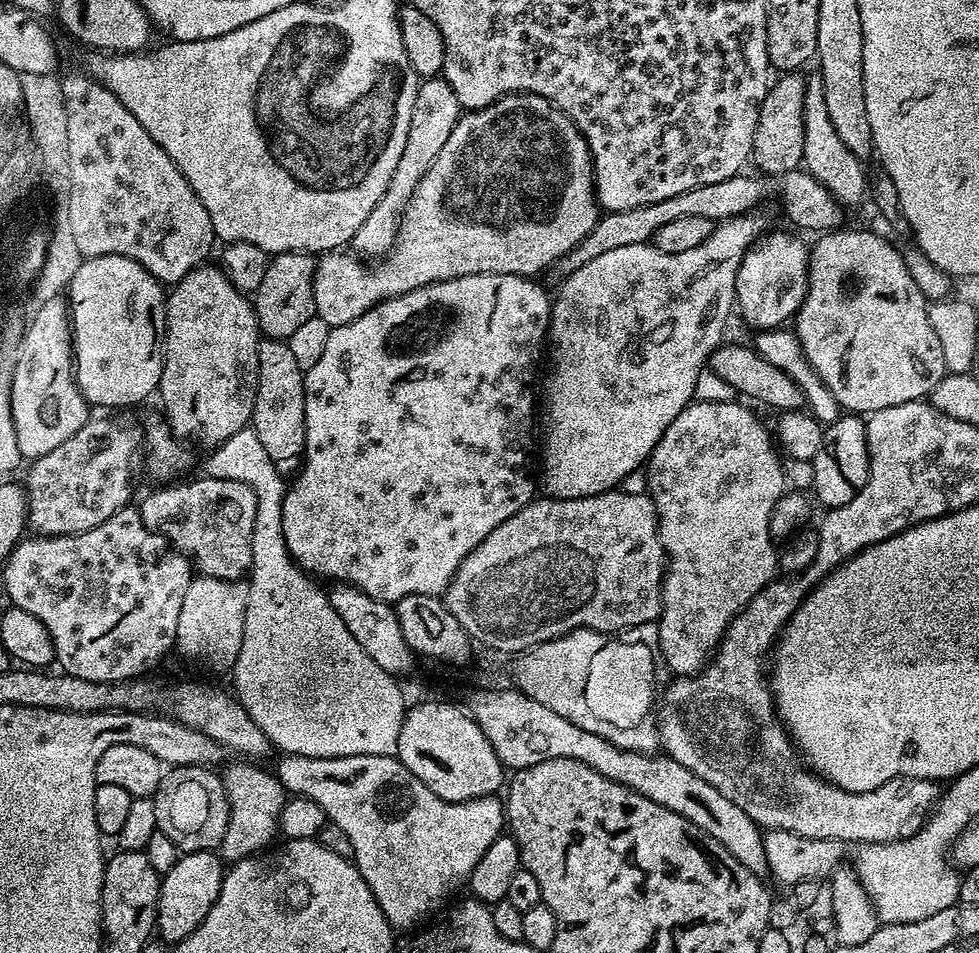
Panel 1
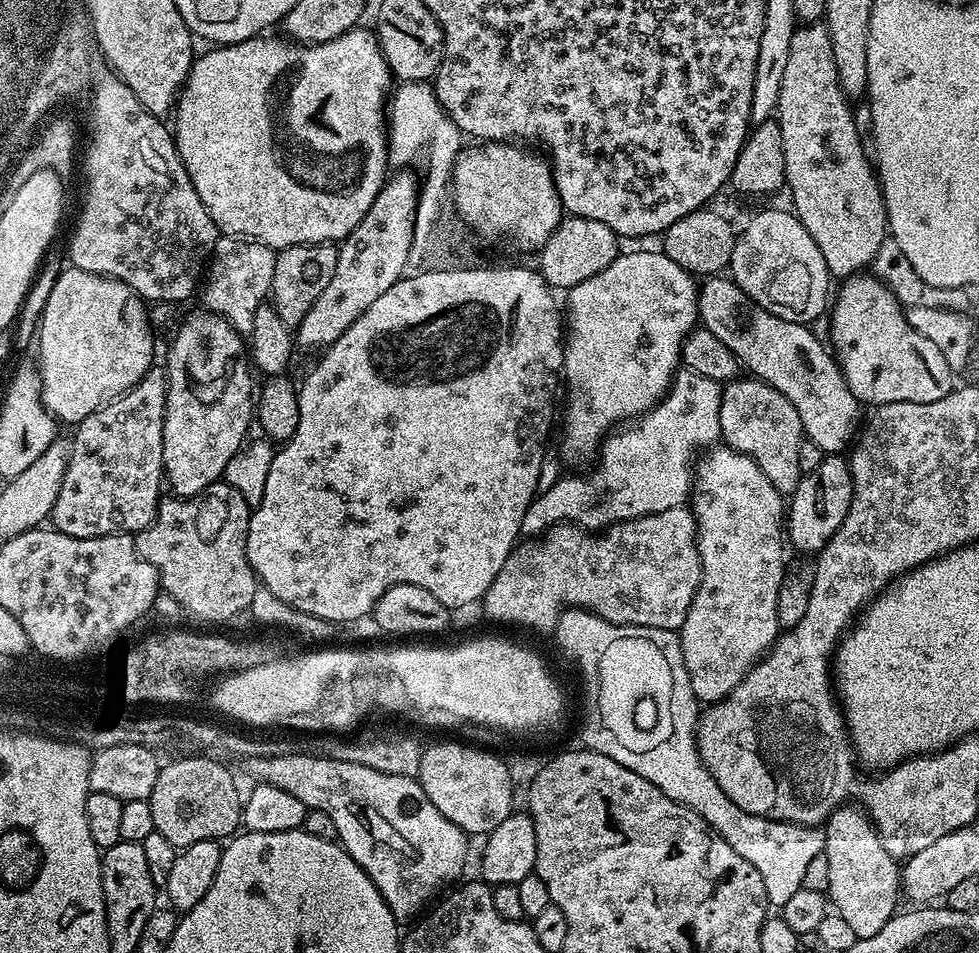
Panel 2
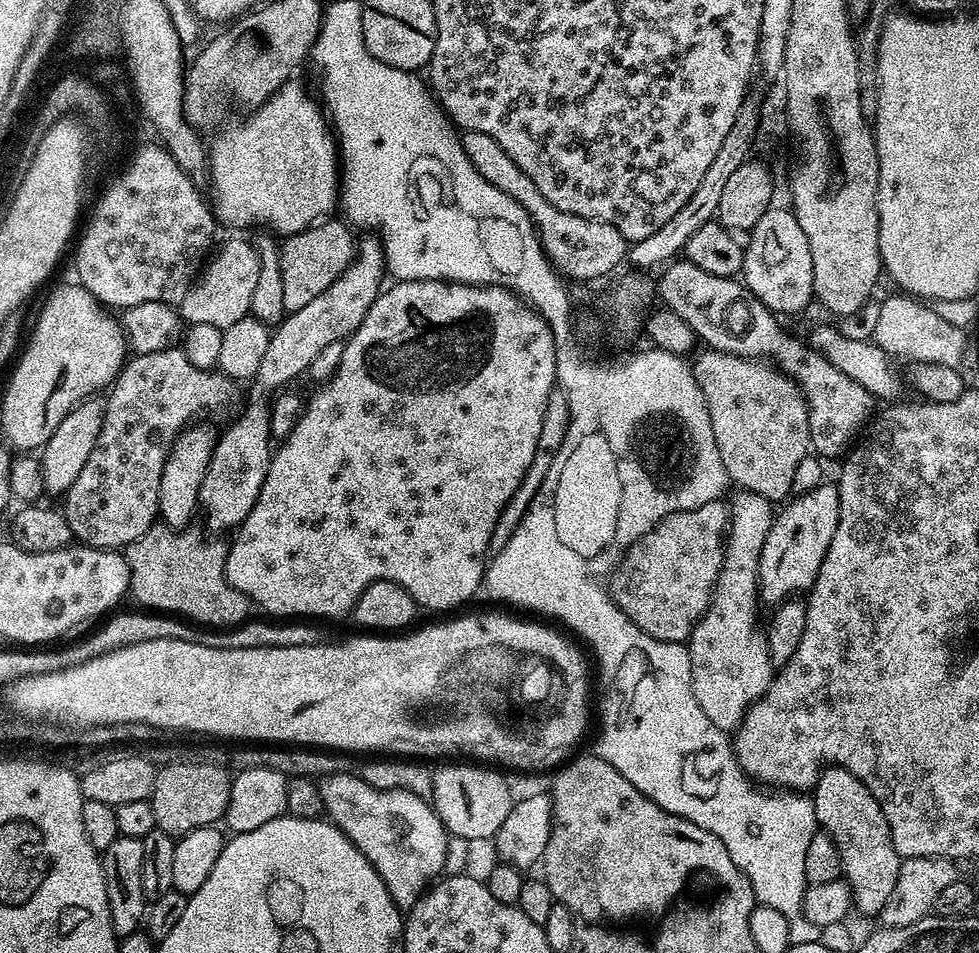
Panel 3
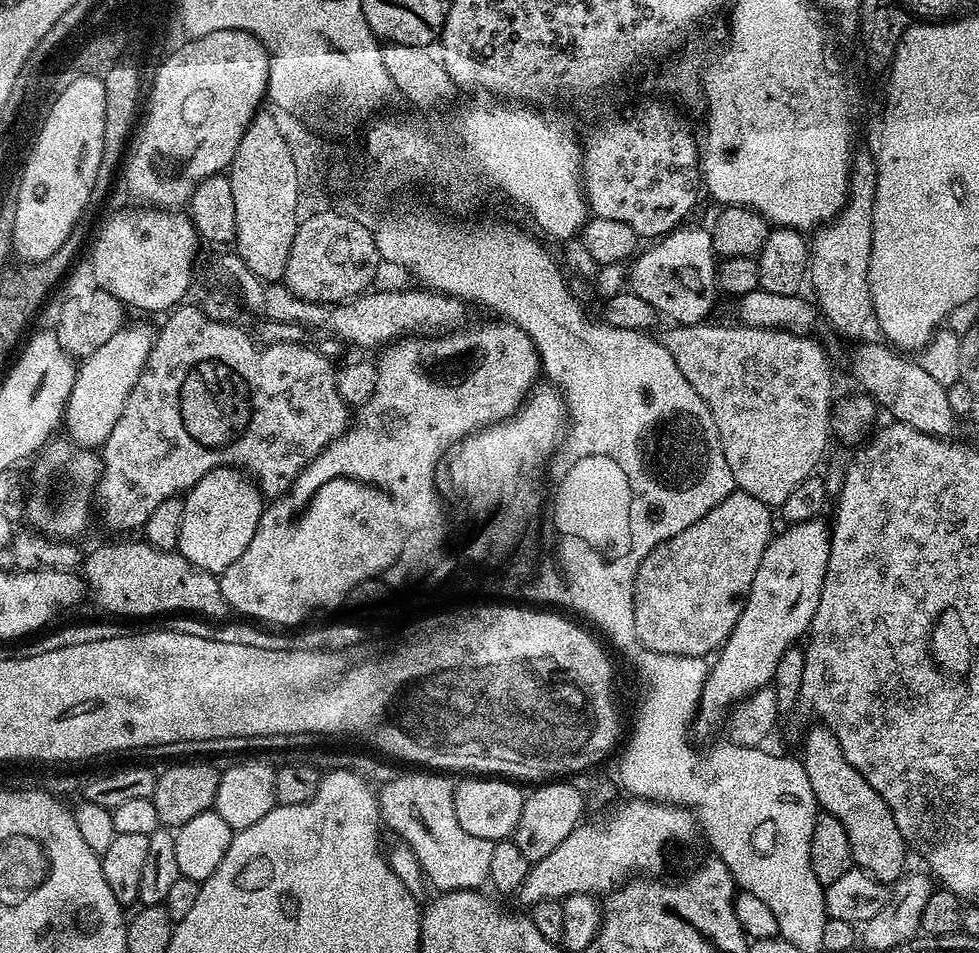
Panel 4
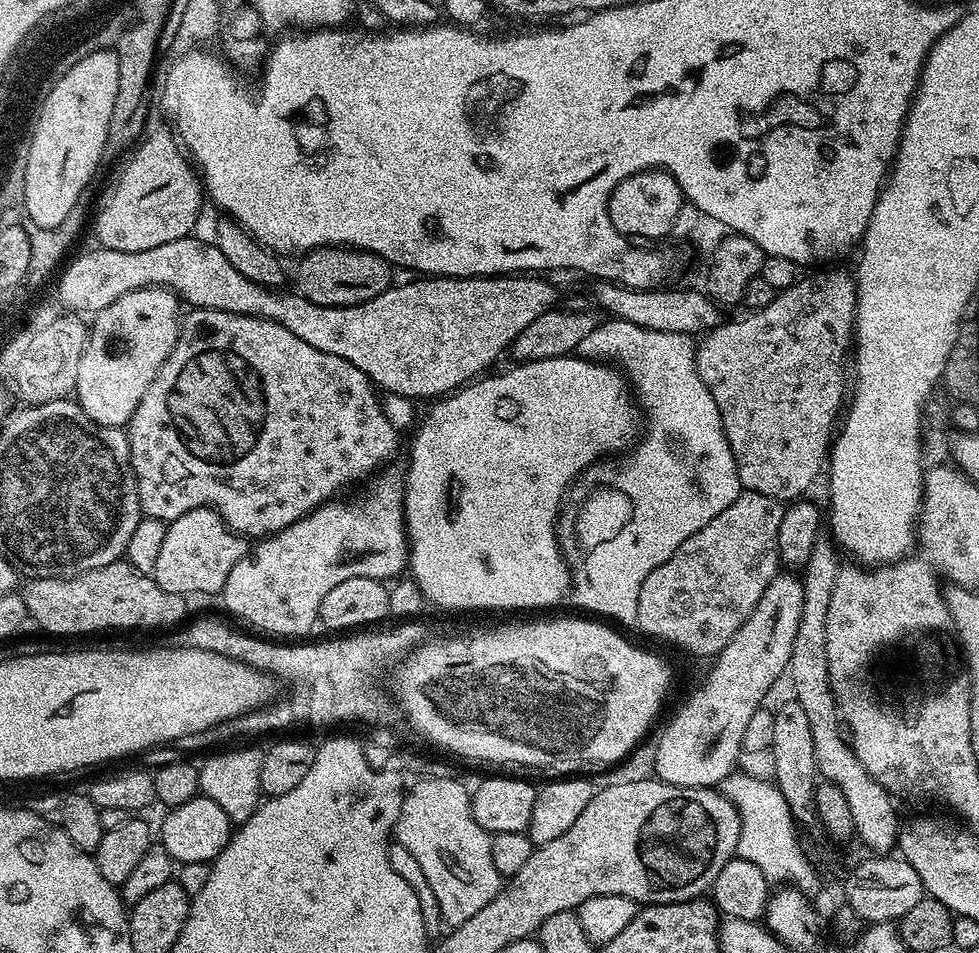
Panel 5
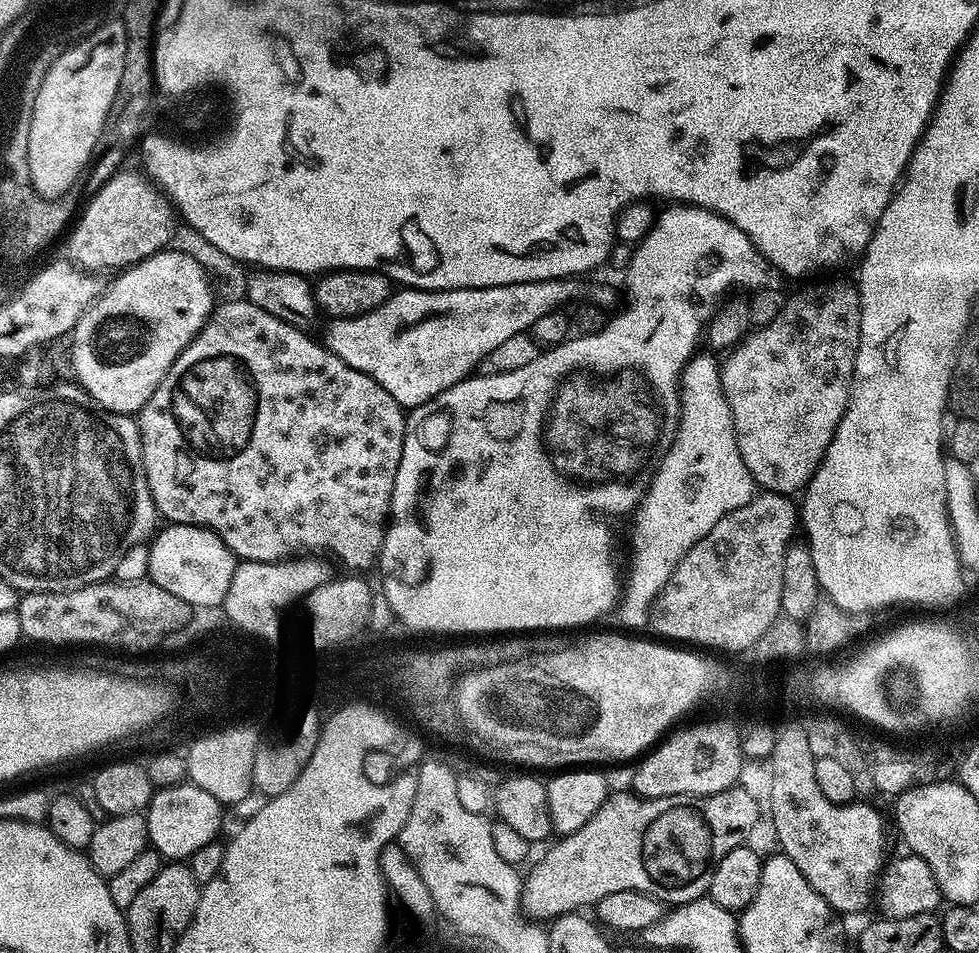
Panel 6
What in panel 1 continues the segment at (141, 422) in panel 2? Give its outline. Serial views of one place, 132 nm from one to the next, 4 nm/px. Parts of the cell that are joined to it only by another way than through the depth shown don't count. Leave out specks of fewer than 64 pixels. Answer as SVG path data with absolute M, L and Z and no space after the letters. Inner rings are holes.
M89 418L78 430L78 434L70 434L62 446L50 450L50 454L42 454L31 461L28 468L28 484L26 483L26 499L28 502L27 527L36 531L37 537L77 536L114 515L119 508L129 507L132 496L132 463L136 460L136 448L141 447L142 432L132 424L123 424L120 420L96 420Z

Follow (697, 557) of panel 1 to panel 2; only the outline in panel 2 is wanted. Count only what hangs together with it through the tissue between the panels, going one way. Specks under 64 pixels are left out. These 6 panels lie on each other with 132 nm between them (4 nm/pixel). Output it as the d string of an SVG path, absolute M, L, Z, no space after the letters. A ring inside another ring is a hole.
M727 446L719 447L709 447L694 464L690 507L696 520L700 585L678 630L680 656L684 659L688 684L704 706L729 696L777 639L776 598L786 567L786 559L780 553L782 521L786 516L785 497L750 457Z

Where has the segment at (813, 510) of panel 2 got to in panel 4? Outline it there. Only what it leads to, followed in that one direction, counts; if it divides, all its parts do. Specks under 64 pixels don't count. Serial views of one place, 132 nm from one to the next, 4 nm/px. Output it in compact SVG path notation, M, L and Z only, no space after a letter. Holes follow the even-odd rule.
M817 518L789 524L783 530L777 531L769 540L762 554L762 562L758 566L758 574L754 574L752 588L748 591L748 599L744 601L744 609L728 639L715 653L711 661L708 677L700 695L696 718L693 720L693 733L708 736L715 728L723 729L734 705L751 696L757 688L769 687L774 678L774 670L778 666L778 658L793 647L796 640L805 635L812 626L812 619L818 610L818 598L822 594L822 582L826 574L826 562L830 558L830 542L832 534L829 525L823 519Z

